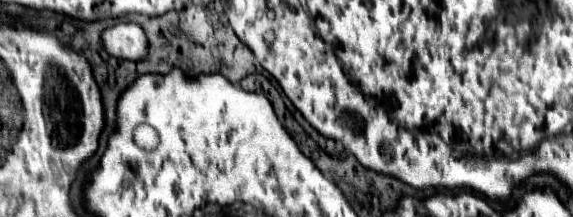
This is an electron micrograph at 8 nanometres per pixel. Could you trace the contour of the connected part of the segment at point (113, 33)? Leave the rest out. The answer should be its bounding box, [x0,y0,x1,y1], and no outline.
[102,23,148,61]

